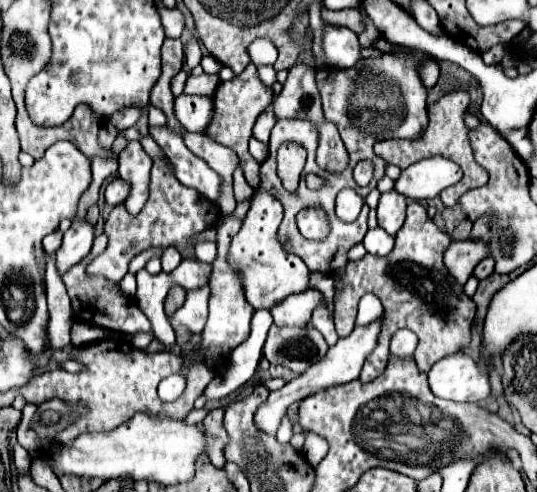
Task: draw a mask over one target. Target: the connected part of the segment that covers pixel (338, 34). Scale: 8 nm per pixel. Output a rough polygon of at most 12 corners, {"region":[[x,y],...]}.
{"region":[[326,25],[322,47],[328,65],[356,67],[362,59],[358,35]]}

